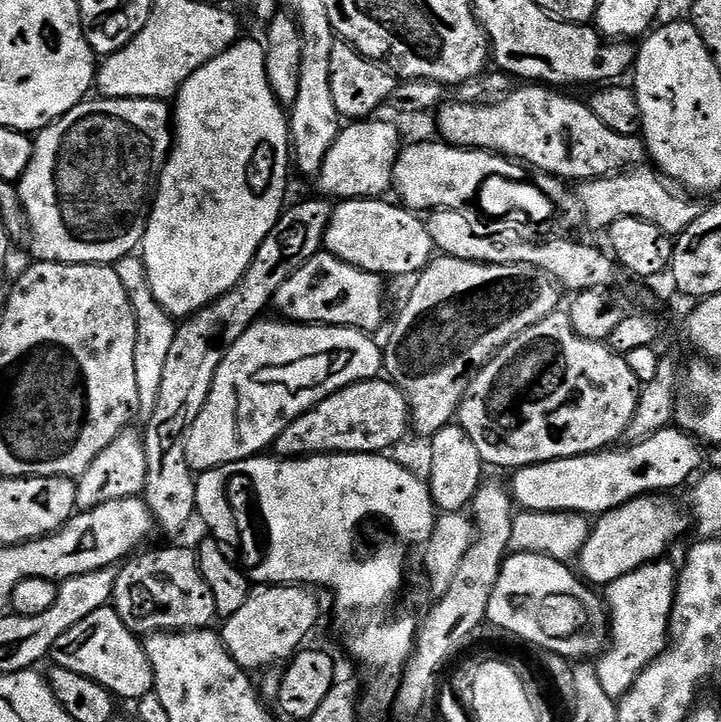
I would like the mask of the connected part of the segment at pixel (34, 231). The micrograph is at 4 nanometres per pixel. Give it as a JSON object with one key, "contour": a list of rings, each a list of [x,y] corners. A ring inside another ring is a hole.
{"contour":[[[107,98],[85,99],[84,103],[74,106],[61,120],[55,120],[41,130],[32,145],[30,166],[24,171],[22,199],[24,217],[28,219],[32,252],[37,261],[49,260],[59,264],[107,264],[115,266],[123,256],[131,256],[143,245],[144,231],[148,225],[148,214],[154,199],[154,190],[160,184],[160,175],[168,153],[172,151],[174,139],[174,112],[163,100],[110,100]]]}

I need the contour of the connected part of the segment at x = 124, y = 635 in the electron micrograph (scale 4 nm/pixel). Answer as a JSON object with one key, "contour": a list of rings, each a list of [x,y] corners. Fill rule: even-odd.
{"contour":[[[112,606],[94,610],[94,614],[82,618],[78,626],[70,626],[70,630],[66,630],[66,634],[54,642],[50,660],[57,668],[74,670],[74,674],[82,674],[82,678],[98,682],[121,701],[138,701],[154,688],[150,658],[141,637],[128,629]]]}

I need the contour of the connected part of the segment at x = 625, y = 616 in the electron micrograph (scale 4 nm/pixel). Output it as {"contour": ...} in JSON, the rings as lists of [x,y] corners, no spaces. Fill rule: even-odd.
{"contour":[[[668,558],[653,560],[651,564],[642,566],[630,574],[622,574],[613,584],[607,585],[606,607],[610,617],[610,643],[602,655],[595,661],[598,682],[610,694],[610,698],[619,701],[621,696],[634,686],[636,679],[646,670],[651,660],[657,660],[660,653],[670,643],[670,625],[672,623],[672,608],[676,605],[676,586],[678,583],[678,568],[668,561]]]}

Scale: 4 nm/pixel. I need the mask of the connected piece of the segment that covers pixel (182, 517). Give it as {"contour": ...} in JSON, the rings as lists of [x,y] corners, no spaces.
{"contour":[[[327,199],[304,200],[301,204],[285,207],[281,212],[274,230],[266,234],[262,246],[258,246],[258,254],[254,254],[254,262],[242,274],[242,278],[229,292],[222,294],[210,306],[198,310],[193,316],[187,317],[177,327],[174,334],[174,343],[170,345],[170,355],[166,357],[166,366],[162,369],[162,386],[158,390],[158,402],[154,406],[154,414],[146,422],[148,429],[143,429],[144,449],[146,450],[146,486],[142,493],[142,499],[152,511],[152,519],[155,527],[160,528],[170,535],[176,536],[192,520],[192,515],[197,515],[196,507],[196,482],[197,477],[192,467],[186,462],[186,438],[190,426],[194,426],[194,418],[202,414],[202,406],[206,406],[206,398],[210,398],[210,386],[214,386],[214,374],[218,374],[218,366],[222,366],[222,358],[246,334],[246,330],[257,320],[265,315],[267,308],[273,307],[278,289],[286,283],[293,274],[298,274],[310,258],[322,251],[324,247],[324,235],[326,226],[332,217],[333,205]]]}

